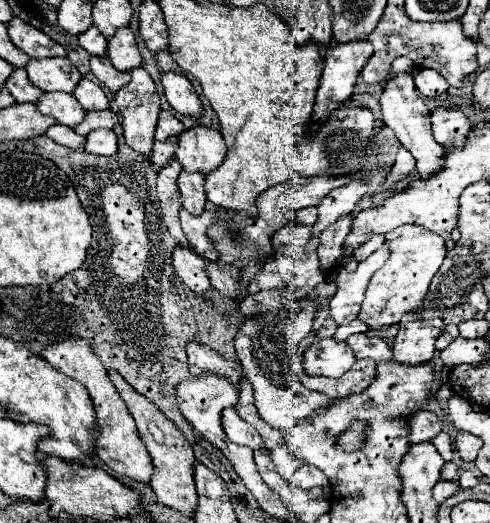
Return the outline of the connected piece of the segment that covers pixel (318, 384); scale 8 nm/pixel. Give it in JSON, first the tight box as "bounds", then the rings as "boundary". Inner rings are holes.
{"bounds":[298,360,376,400],"boundary":[[[356,360],[356,364],[340,378],[314,378],[314,376],[304,376],[304,370],[298,374],[298,382],[304,384],[306,388],[314,392],[322,392],[330,396],[332,400],[344,398],[350,394],[364,392],[372,380],[376,378],[376,362],[374,360]]]}

